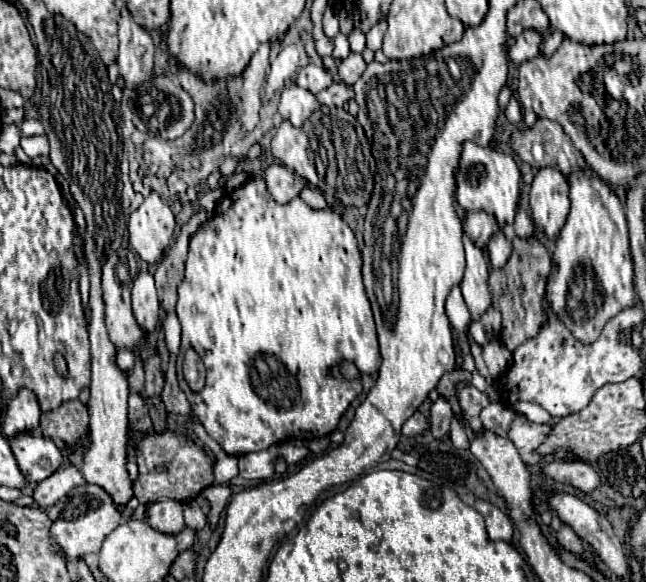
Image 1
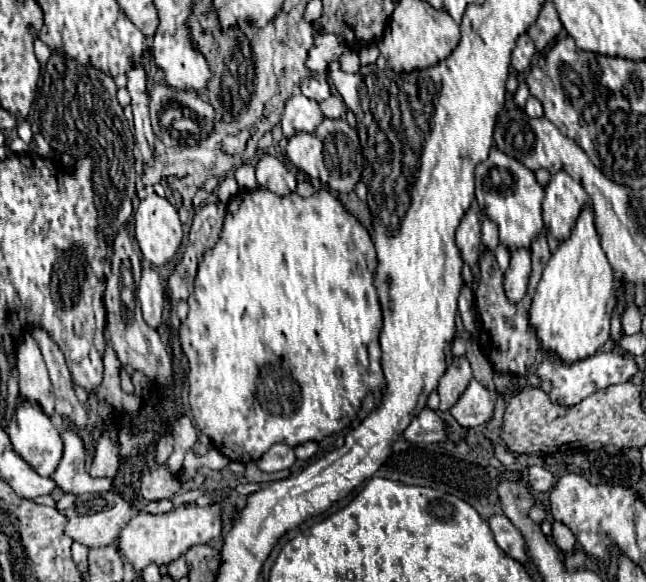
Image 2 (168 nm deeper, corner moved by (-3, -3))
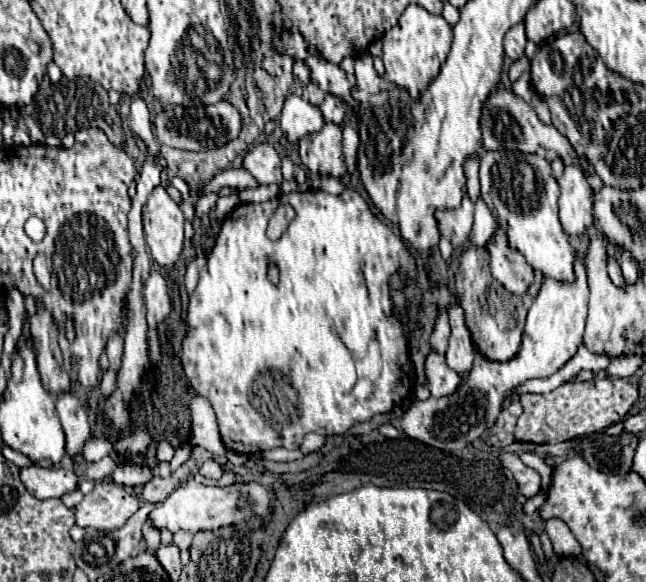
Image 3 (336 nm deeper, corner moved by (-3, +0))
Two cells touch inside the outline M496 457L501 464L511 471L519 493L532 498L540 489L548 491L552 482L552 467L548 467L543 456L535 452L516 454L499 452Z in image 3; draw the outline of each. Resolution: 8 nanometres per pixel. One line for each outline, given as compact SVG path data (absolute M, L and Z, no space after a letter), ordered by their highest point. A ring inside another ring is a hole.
M499 452L496 457L506 469L511 471L518 491L523 497L532 498L540 491L541 476L535 469L524 465L521 458L519 458L519 454Z
M535 452L529 453L520 453L519 458L527 465L527 467L531 467L531 469L535 469L539 476L541 476L541 486L540 489L543 491L548 491L551 487L552 482L552 467L548 467L546 462L543 460L543 456L536 454Z

